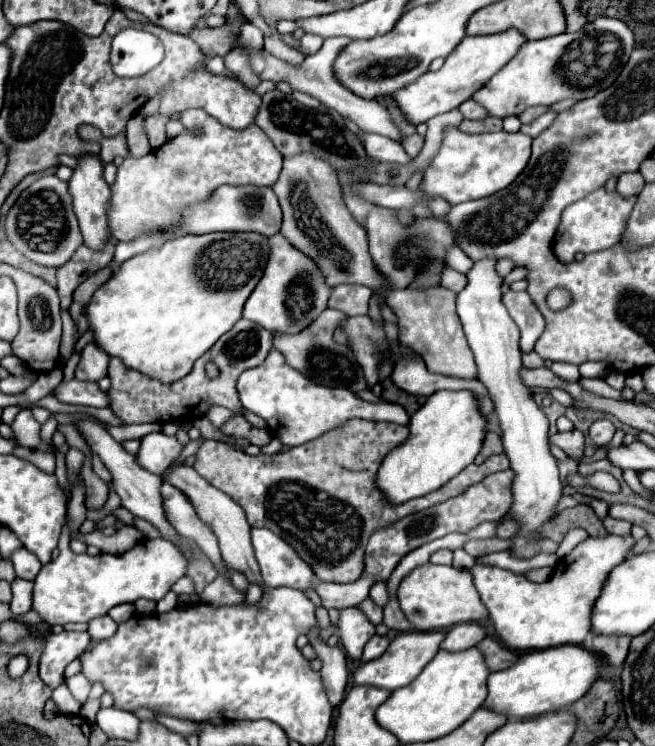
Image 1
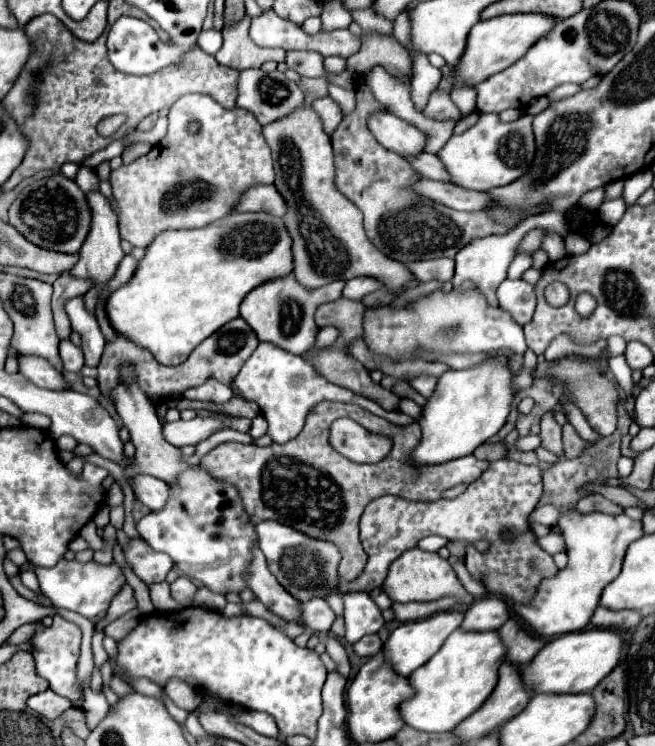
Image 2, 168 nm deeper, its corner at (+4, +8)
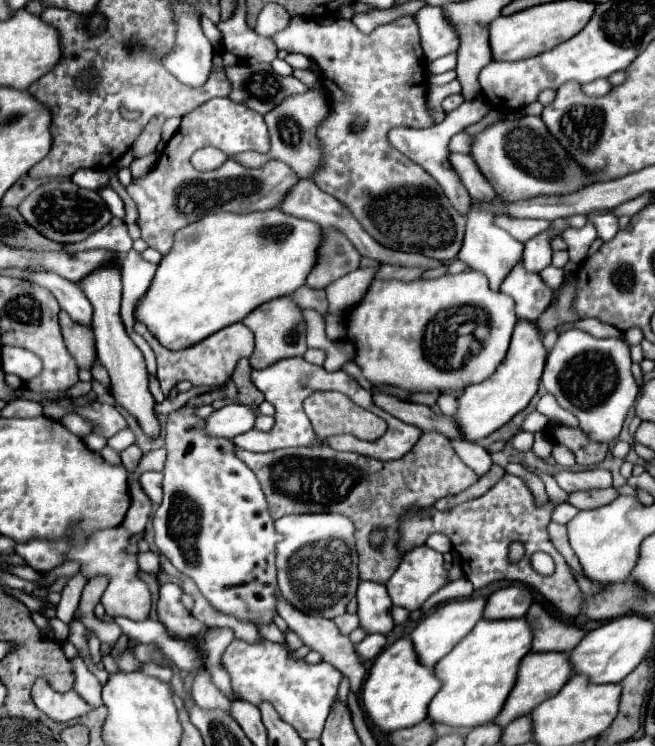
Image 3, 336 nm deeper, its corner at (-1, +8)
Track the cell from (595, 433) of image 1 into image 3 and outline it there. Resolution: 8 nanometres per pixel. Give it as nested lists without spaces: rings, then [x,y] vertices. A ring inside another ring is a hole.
[[[566,330],[558,336],[558,342],[554,344],[552,352],[548,354],[550,360],[546,362],[544,374],[542,374],[542,384],[544,388],[558,400],[558,404],[562,408],[566,408],[568,412],[572,412],[578,422],[580,422],[580,430],[594,442],[604,442],[610,444],[618,438],[622,424],[626,420],[628,410],[632,408],[636,394],[638,394],[638,384],[632,378],[630,366],[630,348],[620,340],[620,338],[594,338],[584,330]]]

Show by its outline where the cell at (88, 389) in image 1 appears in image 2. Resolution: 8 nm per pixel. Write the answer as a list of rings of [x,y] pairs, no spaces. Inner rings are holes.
[[[21,354],[17,356],[17,360],[19,360],[19,372],[39,388],[71,390],[67,378],[59,370],[55,370],[47,360],[39,356],[21,356]]]

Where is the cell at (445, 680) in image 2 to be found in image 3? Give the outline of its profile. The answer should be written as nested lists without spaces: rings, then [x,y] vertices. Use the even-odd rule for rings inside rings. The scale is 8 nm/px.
[[[482,618],[458,646],[436,664],[436,674],[442,680],[442,688],[432,698],[428,716],[434,722],[454,728],[476,728],[492,722],[502,712],[504,702],[516,684],[518,666],[530,650],[532,630],[526,618]]]

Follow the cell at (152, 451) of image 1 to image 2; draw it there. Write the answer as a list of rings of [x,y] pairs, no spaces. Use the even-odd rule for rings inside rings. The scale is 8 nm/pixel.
[[[195,418],[195,420],[177,420],[177,422],[167,422],[163,424],[163,436],[169,444],[181,448],[187,444],[199,444],[201,440],[209,438],[213,432],[221,430],[223,424],[221,420],[215,418]]]

